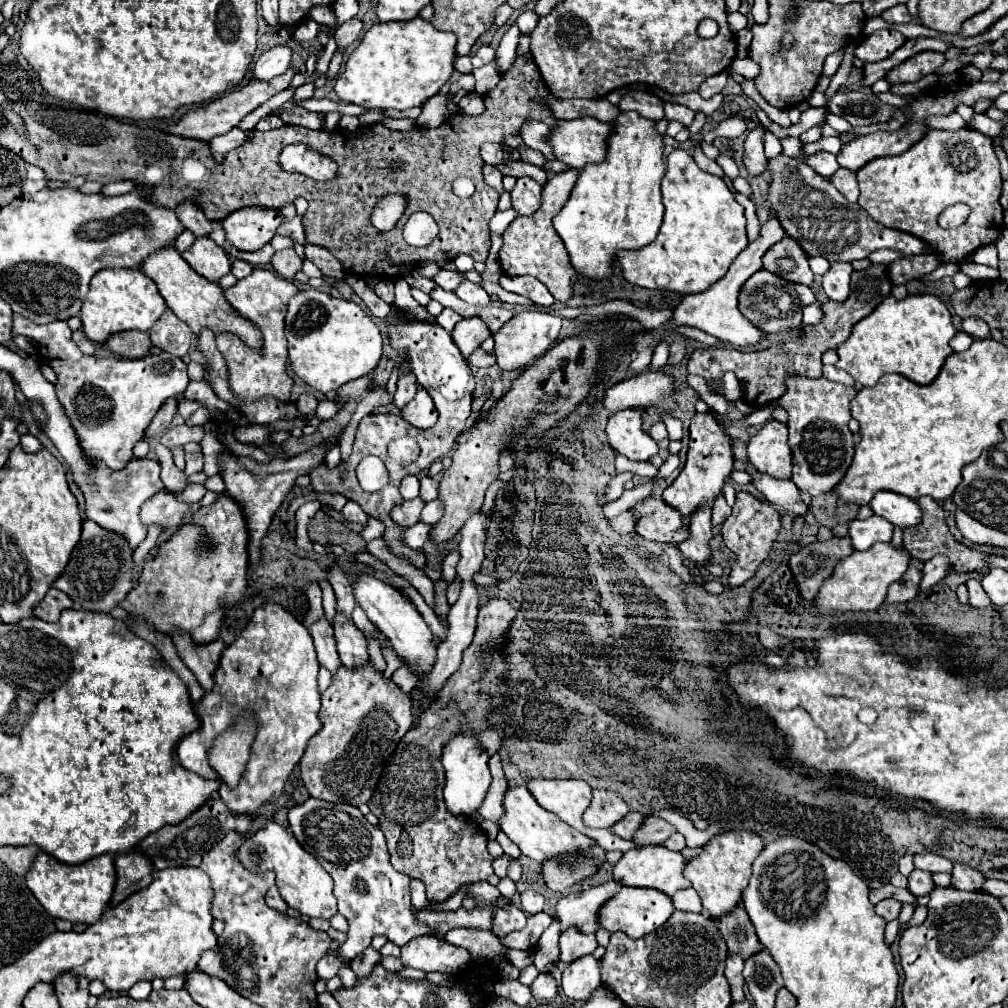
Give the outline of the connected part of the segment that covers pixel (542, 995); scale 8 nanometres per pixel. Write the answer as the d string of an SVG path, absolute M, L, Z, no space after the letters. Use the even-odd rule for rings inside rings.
M540 973L538 979L530 985L530 991L532 991L532 997L540 1001L552 1001L558 995L556 981L550 973Z

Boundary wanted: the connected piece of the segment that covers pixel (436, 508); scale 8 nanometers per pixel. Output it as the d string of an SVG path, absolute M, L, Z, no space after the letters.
M434 499L430 503L426 503L426 507L422 509L422 515L420 515L420 521L426 521L426 523L436 523L440 517L444 515L444 509L440 505L440 499Z

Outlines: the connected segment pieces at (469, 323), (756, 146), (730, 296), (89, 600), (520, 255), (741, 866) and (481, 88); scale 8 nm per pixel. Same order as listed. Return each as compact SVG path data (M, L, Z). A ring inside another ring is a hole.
M480 317L476 319L462 319L454 331L452 331L452 339L458 345L458 349L462 351L462 355L468 359L468 355L480 347L480 343L488 337L488 325L482 323Z
M758 123L754 129L748 131L746 143L744 143L744 165L750 175L760 175L766 169L766 157L764 157L764 135L766 127Z
M772 213L772 219L762 225L760 229L760 239L756 243L750 243L732 263L732 269L728 269L728 273L716 283L712 285L712 289L704 291L704 293L694 293L694 295L684 295L684 299L680 301L680 305L674 309L674 319L670 323L670 327L674 325L690 325L696 329L702 329L722 341L728 341L736 347L748 347L748 345L758 345L760 341L764 341L768 337L766 331L762 331L760 327L756 327L754 323L750 323L738 309L738 295L742 285L746 283L748 277L752 277L758 269L762 269L762 255L768 251L768 247L772 247L774 243L778 243L784 237L784 229L780 227L776 215Z
M88 519L82 525L82 539L74 549L68 567L52 587L64 591L82 609L110 613L132 589L132 567L132 549L128 543L120 535L110 533Z
M568 169L564 173L552 175L542 189L542 207L530 217L514 219L502 235L504 245L500 249L500 265L502 265L502 271L506 275L532 275L532 277L536 277L548 287L548 291L554 295L554 299L562 301L562 303L566 303L572 295L572 277L576 275L576 271L570 265L568 251L564 249L560 235L552 227L552 217L566 205L572 189L576 185L576 179L578 179L576 169Z
M728 831L708 841L704 845L704 851L686 865L684 877L698 891L706 915L710 915L712 919L720 919L724 913L730 913L734 905L742 901L744 887L748 887L752 875L752 861L762 853L762 849L764 849L762 839L756 833Z
M492 59L490 65L484 65L480 69L474 69L472 75L476 77L476 93L484 95L490 89L496 87L496 83L500 81L500 73L496 71L496 59Z

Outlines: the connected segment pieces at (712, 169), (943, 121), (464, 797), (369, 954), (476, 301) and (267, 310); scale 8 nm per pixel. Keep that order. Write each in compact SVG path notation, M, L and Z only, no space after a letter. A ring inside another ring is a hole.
M696 146L694 149L694 160L697 165L704 171L716 175L718 170L722 170L722 168L716 163L716 161L709 159L704 152L702 151L700 146Z
M952 113L952 115L944 115L944 117L930 117L926 121L932 129L950 129L950 131L956 131L960 127L966 127L964 119L958 115L958 113Z
M458 731L452 741L444 747L442 765L446 769L446 787L444 787L444 801L452 815L456 817L470 817L484 801L488 787L492 783L492 775L488 769L488 753L478 747L476 735L466 735Z
M368 947L362 955L358 955L356 959L352 959L352 963L350 963L350 969L360 977L360 979L364 979L364 977L370 977L370 973L372 973L372 969L376 967L376 963L380 961L380 953L378 951L374 951L372 947Z
M464 281L464 283L456 289L456 295L458 295L462 301L470 303L470 305L490 305L490 303L492 303L490 295L488 295L480 285L476 285L476 283L472 283L472 281Z
M254 269L248 277L240 279L236 285L224 289L226 301L236 307L236 311L252 321L264 339L262 349L252 349L240 341L234 333L216 333L216 347L224 355L228 365L228 385L234 397L240 401L252 403L260 401L264 397L276 397L280 401L290 401L294 381L286 371L288 365L288 353L286 353L286 337L284 337L284 313L288 311L288 301L298 293L300 289L288 281L282 279L274 271L266 269Z

